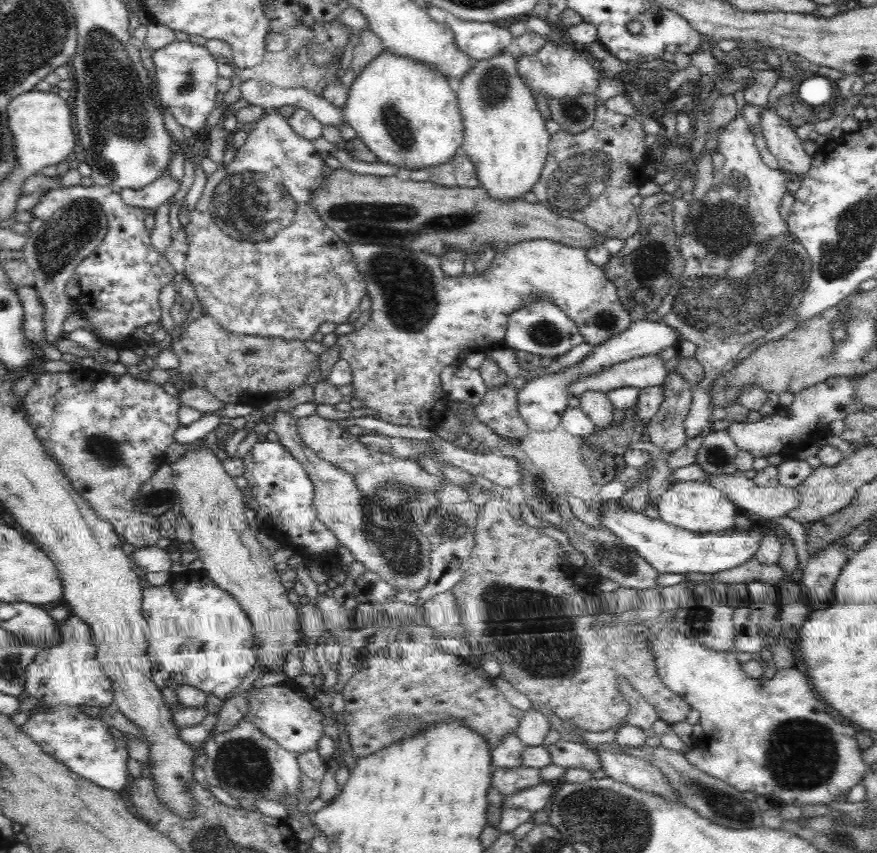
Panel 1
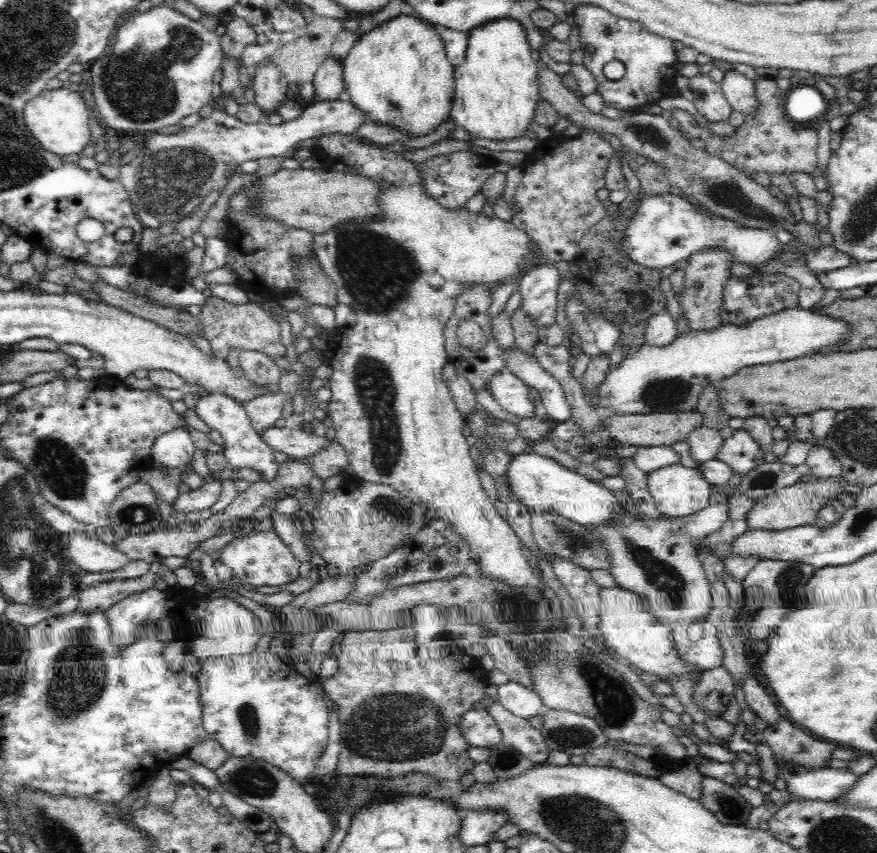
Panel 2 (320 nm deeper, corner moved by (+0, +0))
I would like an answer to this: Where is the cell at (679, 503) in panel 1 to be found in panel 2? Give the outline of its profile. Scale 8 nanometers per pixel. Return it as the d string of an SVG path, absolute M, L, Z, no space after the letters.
M679 462L646 473L646 489L662 515L680 517L695 514L708 507L711 484L697 469L682 466Z

